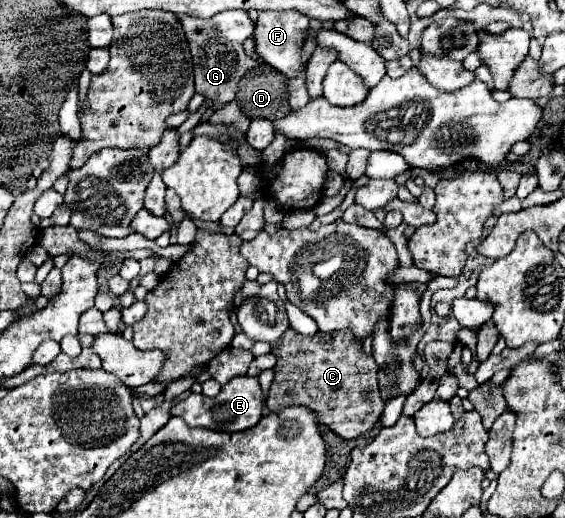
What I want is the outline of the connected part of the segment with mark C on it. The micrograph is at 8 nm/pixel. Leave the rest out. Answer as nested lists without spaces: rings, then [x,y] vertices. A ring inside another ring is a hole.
[[[287,329],[271,351],[277,357],[277,365],[265,401],[269,411],[281,411],[291,405],[307,407],[343,439],[355,439],[371,431],[379,421],[385,403],[379,397],[377,363],[363,351],[363,345],[353,341],[353,333],[335,333],[335,339],[329,339],[325,333],[307,337]]]

